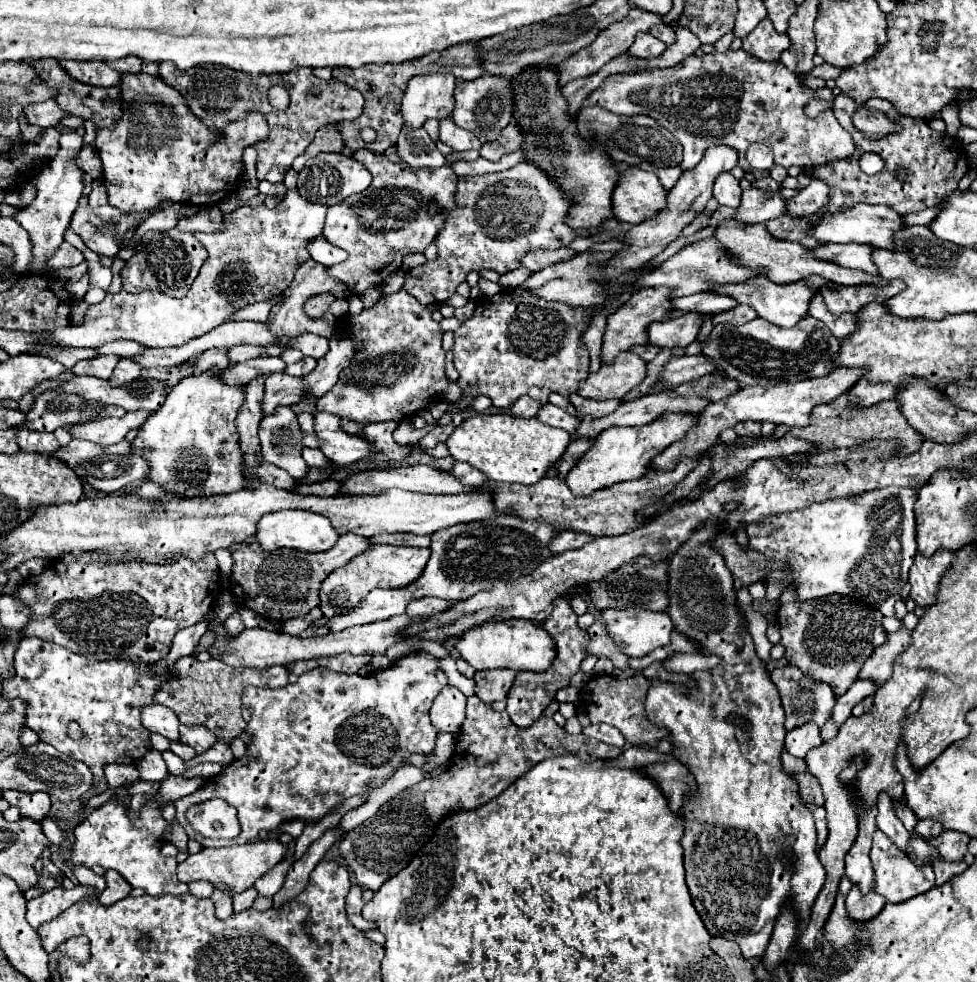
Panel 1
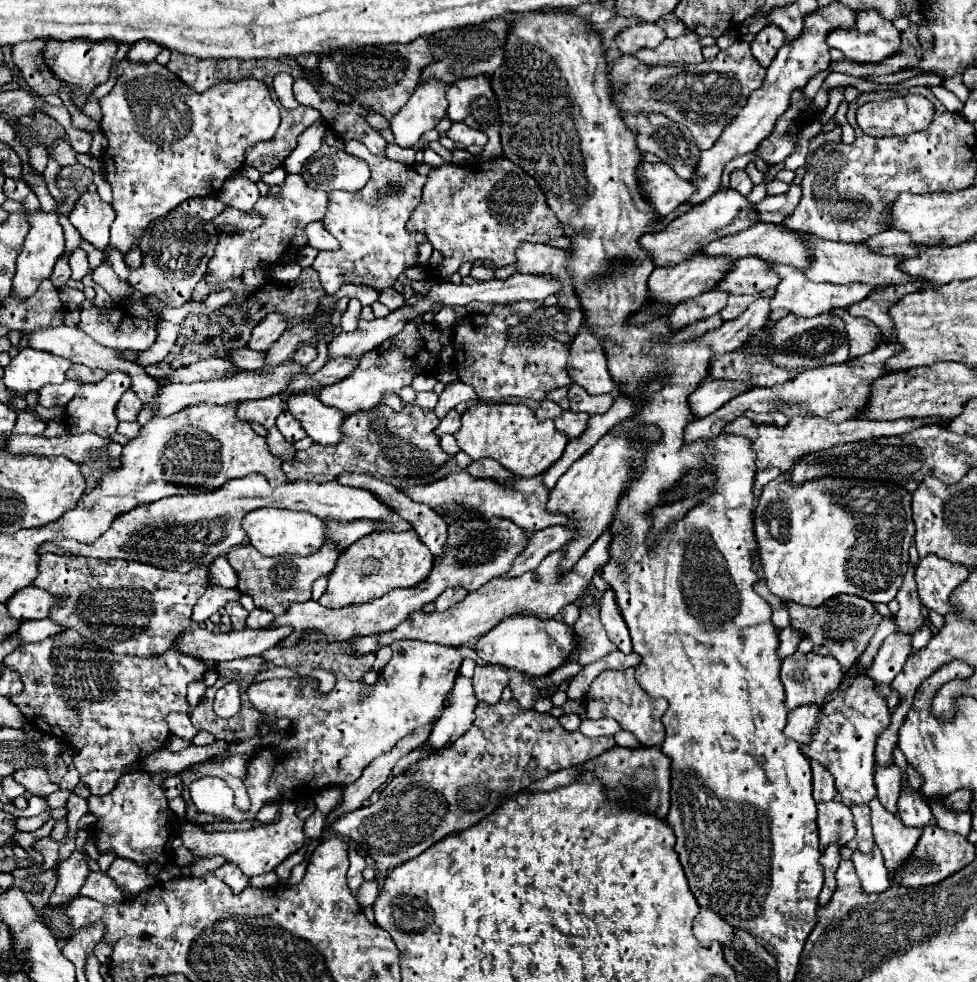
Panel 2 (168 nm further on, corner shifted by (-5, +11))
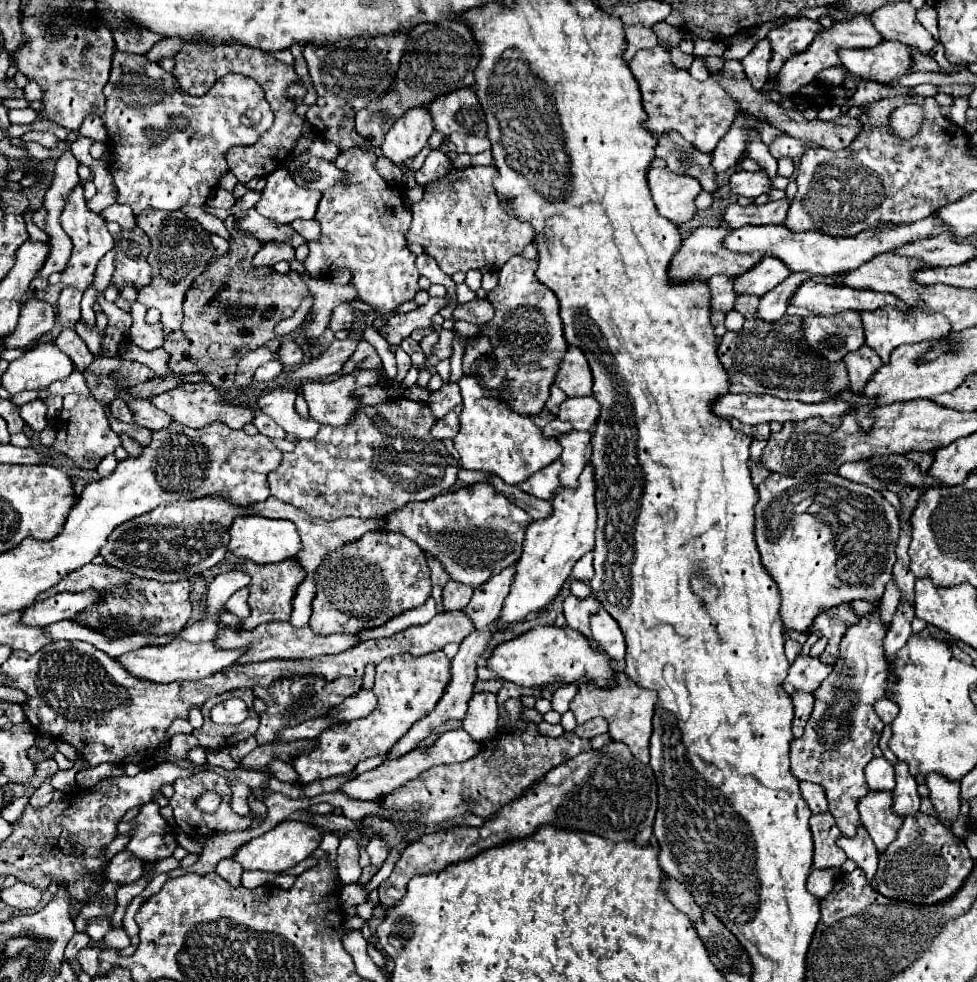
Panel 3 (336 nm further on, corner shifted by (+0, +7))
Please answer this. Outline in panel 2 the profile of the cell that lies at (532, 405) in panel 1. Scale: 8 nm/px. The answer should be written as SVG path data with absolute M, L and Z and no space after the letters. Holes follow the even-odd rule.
M544 398L540 404L538 404L538 408L536 408L536 418L540 418L540 420L544 420L544 418L550 418L550 420L554 420L556 418L556 414L560 414L562 412L562 408L556 404L556 402L552 402L552 400L548 400L548 398Z

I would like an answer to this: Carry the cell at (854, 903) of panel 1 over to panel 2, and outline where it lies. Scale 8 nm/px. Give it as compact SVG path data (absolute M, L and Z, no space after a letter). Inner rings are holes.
M874 846L872 854L860 854L858 850L854 850L852 862L856 866L856 874L860 878L864 894L878 894L892 886L888 870L884 866L884 856L880 854L878 846Z

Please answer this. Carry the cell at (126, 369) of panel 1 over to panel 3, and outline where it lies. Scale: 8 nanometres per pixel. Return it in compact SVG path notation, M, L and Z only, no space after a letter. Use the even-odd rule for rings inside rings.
M79 394L63 396L63 410L57 418L55 430L57 430L57 438L51 444L51 452L67 456L77 468L83 468L83 470L95 470L97 464L107 454L113 454L115 448L121 444L119 436L109 428L103 404L91 396L87 398Z

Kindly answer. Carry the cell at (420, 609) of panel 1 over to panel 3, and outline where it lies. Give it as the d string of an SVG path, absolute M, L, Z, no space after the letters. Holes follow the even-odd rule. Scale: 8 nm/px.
M447 582L447 586L443 588L443 606L445 610L463 610L473 596L473 586L465 586L465 584L457 584L457 582Z

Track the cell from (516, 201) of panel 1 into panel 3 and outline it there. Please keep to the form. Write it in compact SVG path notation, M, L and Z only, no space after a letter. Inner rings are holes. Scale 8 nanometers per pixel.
M469 166L465 170L453 168L443 178L429 182L425 186L423 200L411 206L413 222L405 238L409 242L421 244L425 252L437 260L439 268L449 276L455 272L469 272L469 270L481 270L481 268L489 268L497 272L511 256L521 254L523 248L531 244L531 238L535 238L535 230L531 230L527 222L515 222L515 218L511 218L503 210L503 204L499 202L499 198L495 198L495 192L491 186L493 178L495 178L493 166Z

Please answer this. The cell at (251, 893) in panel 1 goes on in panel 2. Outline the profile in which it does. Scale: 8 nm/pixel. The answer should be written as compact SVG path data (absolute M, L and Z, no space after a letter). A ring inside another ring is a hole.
M268 872L268 874L264 874L264 876L256 876L256 878L250 878L250 886L252 888L270 888L270 886L274 886L278 882L278 876L274 874L274 872Z

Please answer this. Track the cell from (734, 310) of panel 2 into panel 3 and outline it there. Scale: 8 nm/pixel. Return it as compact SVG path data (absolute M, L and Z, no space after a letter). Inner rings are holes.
M731 310L731 312L727 312L727 320L725 320L725 326L727 326L727 330L741 330L743 322L745 322L745 318L743 318L743 316L741 316L737 310Z

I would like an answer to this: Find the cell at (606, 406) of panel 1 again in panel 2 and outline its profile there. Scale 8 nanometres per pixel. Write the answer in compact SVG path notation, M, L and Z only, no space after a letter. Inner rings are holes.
M572 384L570 390L568 390L568 398L570 398L570 408L574 412L586 412L586 414L604 414L614 398L612 394L598 394L598 396L592 396L588 394L582 386L578 384Z

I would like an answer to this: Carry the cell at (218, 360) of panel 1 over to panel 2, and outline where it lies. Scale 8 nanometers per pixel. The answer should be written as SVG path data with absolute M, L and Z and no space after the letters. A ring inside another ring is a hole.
M248 346L228 350L228 358L236 368L242 368L242 370L258 370L260 366L264 366L264 354L250 350Z

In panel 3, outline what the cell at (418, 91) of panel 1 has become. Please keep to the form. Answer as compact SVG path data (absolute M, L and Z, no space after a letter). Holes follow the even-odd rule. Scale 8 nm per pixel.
M425 108L409 110L403 118L399 118L399 122L395 122L395 128L385 134L385 140L381 144L383 156L401 166L407 158L415 158L427 146L431 134L431 114L427 114Z

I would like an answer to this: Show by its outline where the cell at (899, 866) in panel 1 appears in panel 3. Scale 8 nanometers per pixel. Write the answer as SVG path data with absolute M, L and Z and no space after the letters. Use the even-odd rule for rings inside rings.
M873 790L867 796L863 796L861 802L857 804L861 822L867 828L879 852L883 852L897 838L897 830L903 824L903 818L897 816L891 810L891 806L893 806L891 792L873 792Z

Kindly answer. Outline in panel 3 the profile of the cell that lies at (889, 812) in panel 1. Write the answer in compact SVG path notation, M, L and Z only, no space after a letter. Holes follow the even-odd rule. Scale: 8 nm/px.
M873 758L865 766L865 778L871 790L893 790L895 788L893 764L885 758Z

